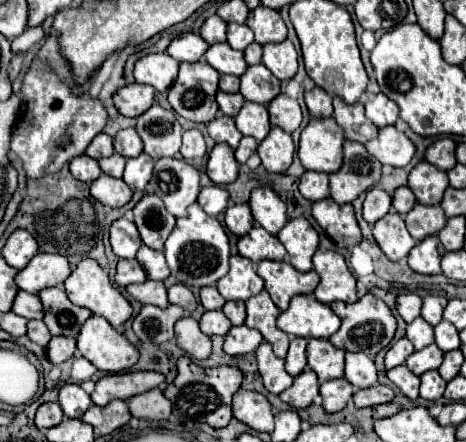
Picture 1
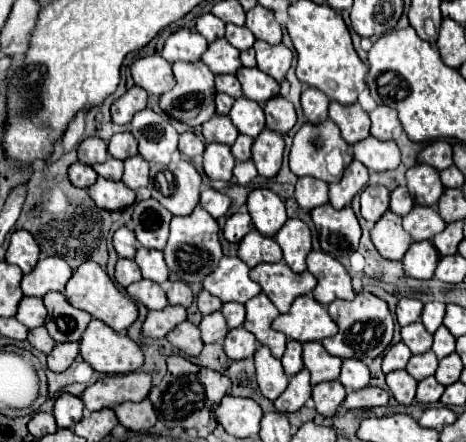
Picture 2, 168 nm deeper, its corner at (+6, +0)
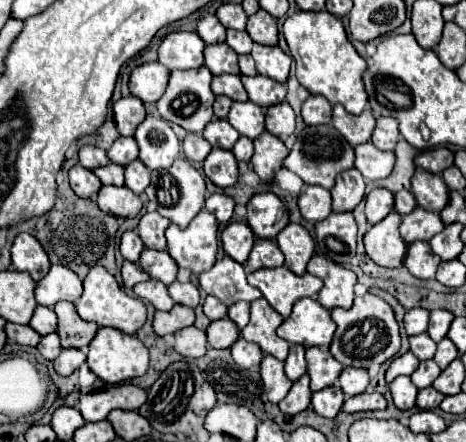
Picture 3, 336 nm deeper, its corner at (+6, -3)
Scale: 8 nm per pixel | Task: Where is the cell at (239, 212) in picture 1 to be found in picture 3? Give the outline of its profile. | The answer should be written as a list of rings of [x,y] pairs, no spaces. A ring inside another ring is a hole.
[[[231,222],[221,234],[221,244],[225,254],[229,254],[239,264],[245,264],[253,242],[255,242],[255,236],[251,228],[243,222]]]

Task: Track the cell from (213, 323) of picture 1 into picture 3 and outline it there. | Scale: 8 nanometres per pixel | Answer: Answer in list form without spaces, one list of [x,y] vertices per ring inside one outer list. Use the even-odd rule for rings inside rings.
[[[229,318],[215,320],[207,328],[207,344],[211,348],[231,348],[237,338],[239,338],[239,328]]]

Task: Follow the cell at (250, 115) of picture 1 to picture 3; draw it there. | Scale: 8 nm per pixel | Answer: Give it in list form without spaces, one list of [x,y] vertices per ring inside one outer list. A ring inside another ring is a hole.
[[[233,102],[229,116],[227,116],[229,124],[243,136],[255,140],[263,130],[263,108],[253,104],[253,102]]]

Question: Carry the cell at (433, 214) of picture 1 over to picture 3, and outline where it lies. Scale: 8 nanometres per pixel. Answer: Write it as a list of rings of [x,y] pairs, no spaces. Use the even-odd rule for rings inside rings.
[[[415,208],[411,214],[407,214],[399,226],[399,232],[407,244],[417,240],[431,240],[435,234],[443,230],[441,216],[435,212],[427,212],[423,208]]]

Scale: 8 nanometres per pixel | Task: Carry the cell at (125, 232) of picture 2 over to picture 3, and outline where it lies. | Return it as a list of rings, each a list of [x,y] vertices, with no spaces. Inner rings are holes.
[[[129,230],[123,234],[121,238],[121,254],[123,258],[127,258],[129,262],[137,262],[139,254],[143,252],[143,240],[137,236],[137,230]]]

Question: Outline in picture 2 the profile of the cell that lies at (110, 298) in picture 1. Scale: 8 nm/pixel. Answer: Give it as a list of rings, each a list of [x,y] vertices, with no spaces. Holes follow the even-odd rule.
[[[85,261],[73,271],[73,277],[69,279],[69,283],[65,287],[65,297],[73,307],[91,313],[95,319],[103,321],[117,333],[125,331],[137,319],[137,305],[115,287],[115,283],[109,279],[109,275],[95,261]]]

